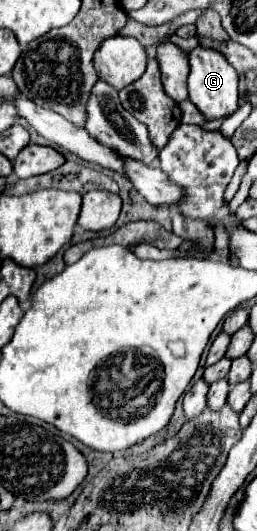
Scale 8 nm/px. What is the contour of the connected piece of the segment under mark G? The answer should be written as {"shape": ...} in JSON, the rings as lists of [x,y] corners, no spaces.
{"shape":[[[196,45],[190,53],[190,75],[188,75],[188,93],[190,93],[190,101],[206,115],[208,121],[224,117],[224,115],[232,115],[238,107],[238,75],[236,69],[228,63],[228,59],[212,49],[212,47],[204,47],[204,45]]]}

